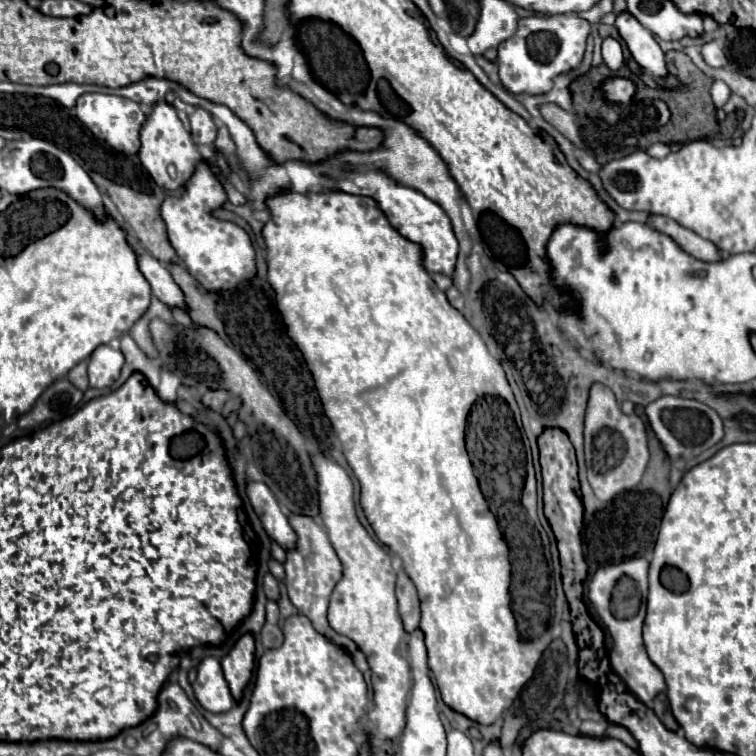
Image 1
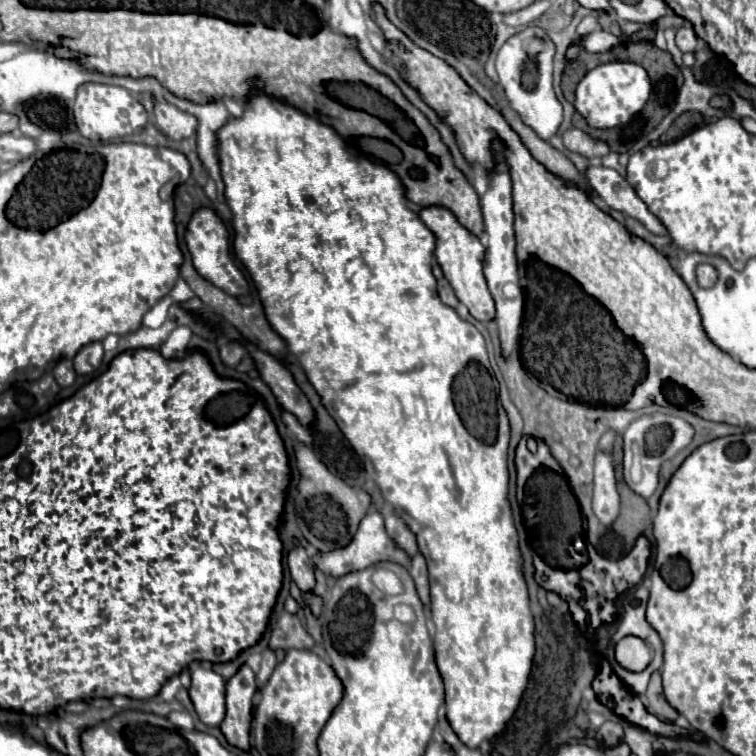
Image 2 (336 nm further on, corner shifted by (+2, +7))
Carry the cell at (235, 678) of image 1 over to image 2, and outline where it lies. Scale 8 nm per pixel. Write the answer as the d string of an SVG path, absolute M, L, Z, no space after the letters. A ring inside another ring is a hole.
M248 664L226 682L226 718L220 724L222 734L232 746L250 748L250 720L252 720L252 696L256 692L256 674Z

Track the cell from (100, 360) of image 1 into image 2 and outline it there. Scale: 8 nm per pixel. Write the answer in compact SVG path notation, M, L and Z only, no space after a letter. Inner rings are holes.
M92 342L86 344L74 358L74 370L76 374L92 374L94 370L100 368L104 358L104 348L102 342Z

